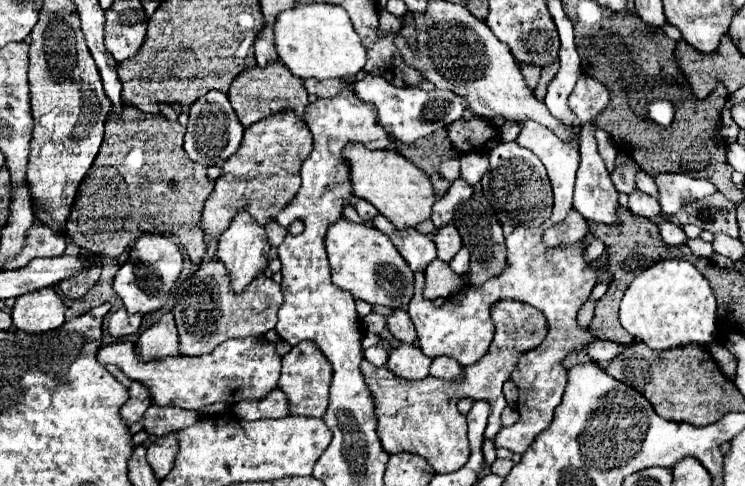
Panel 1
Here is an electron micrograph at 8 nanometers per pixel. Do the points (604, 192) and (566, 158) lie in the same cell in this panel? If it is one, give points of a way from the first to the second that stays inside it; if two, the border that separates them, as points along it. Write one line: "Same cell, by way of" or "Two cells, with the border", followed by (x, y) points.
Two cells, with the border (578, 142), (580, 155), (578, 170)

